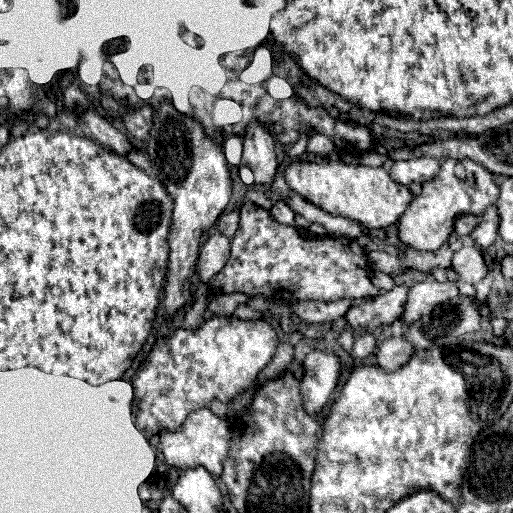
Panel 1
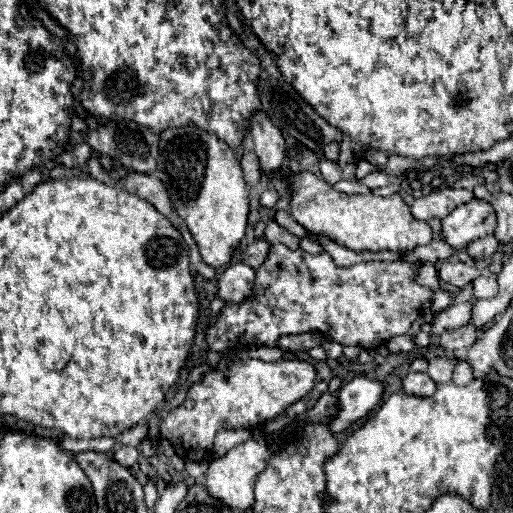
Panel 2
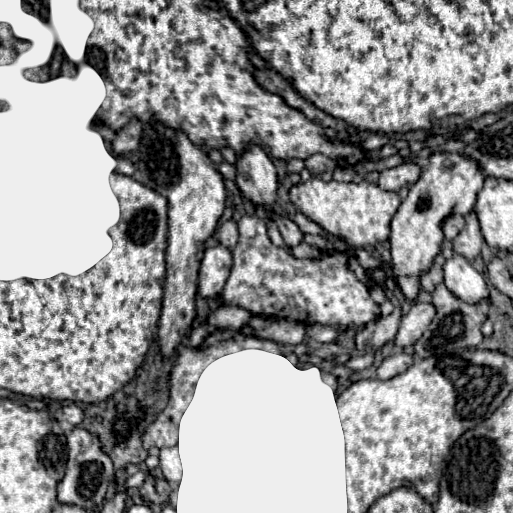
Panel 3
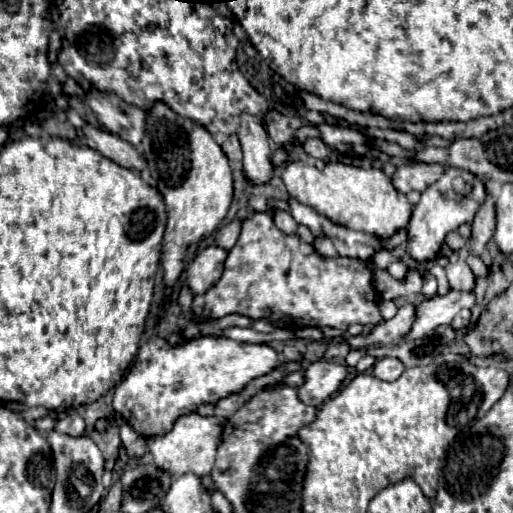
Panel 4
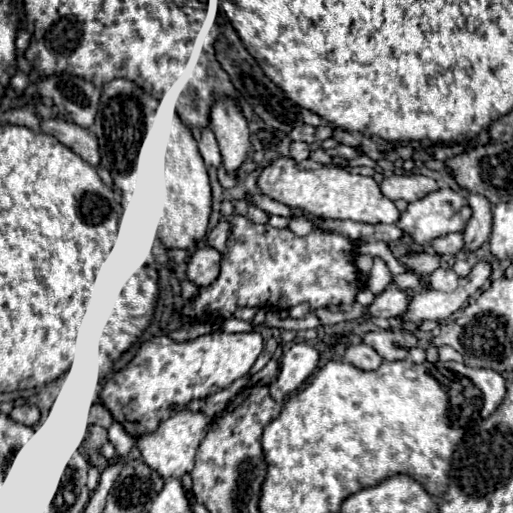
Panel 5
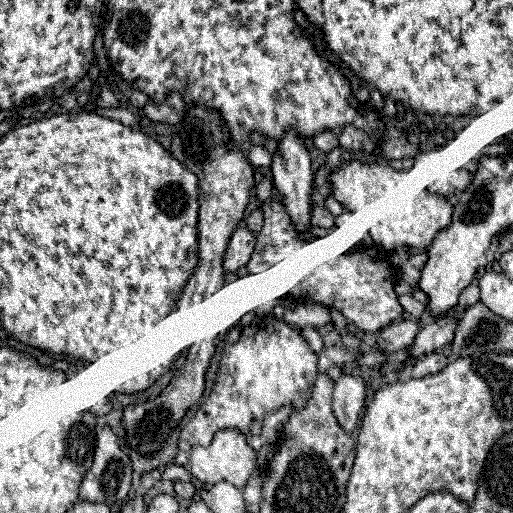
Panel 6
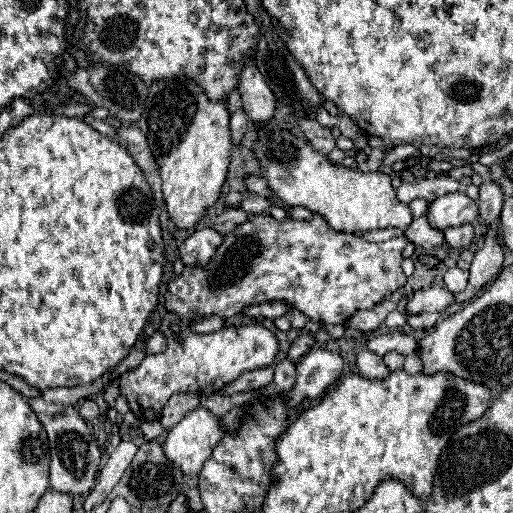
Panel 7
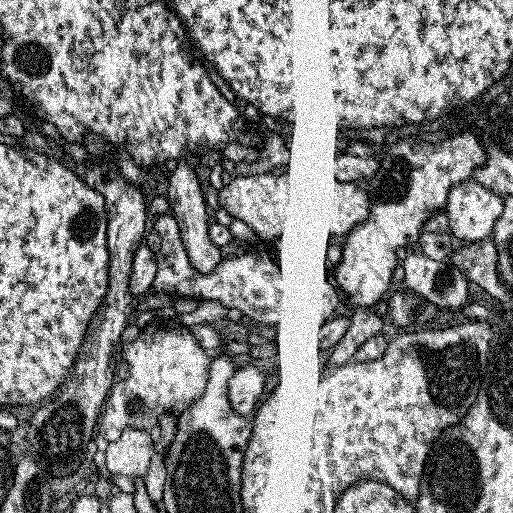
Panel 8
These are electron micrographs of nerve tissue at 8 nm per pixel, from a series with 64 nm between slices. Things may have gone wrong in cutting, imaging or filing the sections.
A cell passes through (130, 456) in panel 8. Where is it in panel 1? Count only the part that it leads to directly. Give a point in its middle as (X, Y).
(203, 443)

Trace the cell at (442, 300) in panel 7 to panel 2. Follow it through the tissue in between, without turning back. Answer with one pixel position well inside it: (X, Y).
(457, 316)

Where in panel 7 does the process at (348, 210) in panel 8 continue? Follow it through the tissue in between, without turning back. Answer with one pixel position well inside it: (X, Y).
(356, 203)

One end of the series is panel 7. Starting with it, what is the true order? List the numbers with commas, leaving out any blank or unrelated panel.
7, 2, 5, 4, 1, 3, 6, 8

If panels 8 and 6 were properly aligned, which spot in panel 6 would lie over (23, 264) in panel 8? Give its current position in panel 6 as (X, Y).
(109, 228)

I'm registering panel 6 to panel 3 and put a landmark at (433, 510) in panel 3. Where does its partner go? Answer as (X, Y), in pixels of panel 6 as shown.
(470, 507)

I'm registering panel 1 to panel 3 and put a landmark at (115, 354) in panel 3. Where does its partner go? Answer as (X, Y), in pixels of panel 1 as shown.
(115, 341)

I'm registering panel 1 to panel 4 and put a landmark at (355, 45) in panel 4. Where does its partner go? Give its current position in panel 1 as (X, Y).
(375, 46)

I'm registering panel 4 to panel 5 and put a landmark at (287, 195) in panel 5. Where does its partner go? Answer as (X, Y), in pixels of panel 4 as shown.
(309, 195)

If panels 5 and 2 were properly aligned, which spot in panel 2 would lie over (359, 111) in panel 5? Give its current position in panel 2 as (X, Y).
(386, 126)

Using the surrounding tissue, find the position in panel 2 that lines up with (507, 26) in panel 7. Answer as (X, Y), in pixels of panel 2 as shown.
(498, 25)

